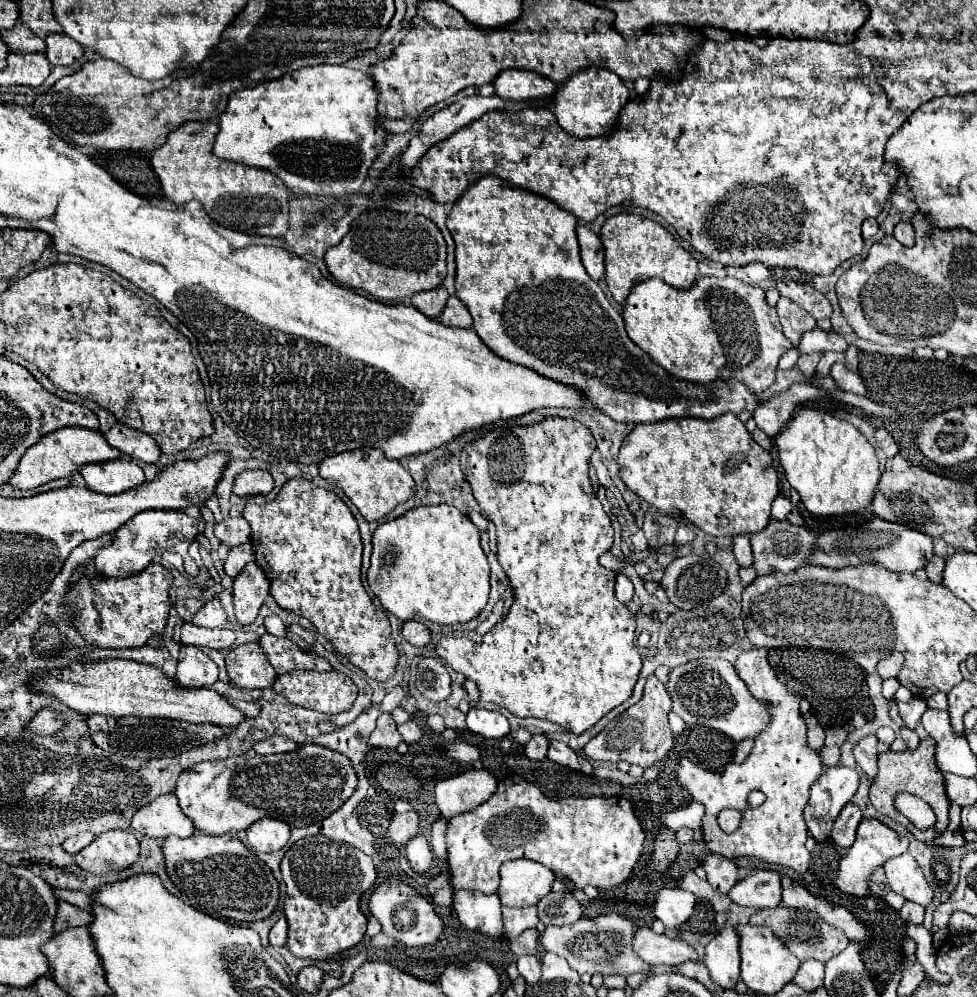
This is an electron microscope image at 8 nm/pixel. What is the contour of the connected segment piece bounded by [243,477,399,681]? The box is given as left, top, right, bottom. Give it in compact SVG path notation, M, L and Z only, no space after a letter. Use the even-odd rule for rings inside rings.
M295 477L289 479L279 495L265 503L265 505L255 505L247 503L243 517L251 523L251 539L261 547L267 549L267 569L265 575L271 583L271 595L275 601L301 617L307 617L321 635L325 635L333 647L347 657L355 667L365 671L369 677L377 681L385 681L395 673L397 665L397 647L395 639L391 635L391 625L389 617L383 609L377 609L367 595L363 583L361 583L361 537L359 537L359 527L349 511L349 507L337 497L337 493L317 487L315 483Z

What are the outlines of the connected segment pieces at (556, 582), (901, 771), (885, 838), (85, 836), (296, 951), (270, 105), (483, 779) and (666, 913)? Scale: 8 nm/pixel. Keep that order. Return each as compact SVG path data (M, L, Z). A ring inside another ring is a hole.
M543 417L539 423L533 423L533 425L513 425L513 427L499 425L491 431L487 431L477 441L465 443L465 447L461 451L461 469L463 469L463 475L465 475L467 483L471 485L473 495L475 495L479 507L483 509L485 517L489 521L493 521L497 527L497 559L499 559L503 571L507 573L511 587L515 589L515 603L509 609L509 613L505 615L505 619L501 623L497 623L489 633L485 633L481 643L473 643L467 637L443 637L437 643L439 657L443 661L447 661L447 665L451 665L457 673L461 673L467 679L477 683L477 687L481 691L479 699L483 703L495 703L499 707L505 707L509 713L513 713L517 717L539 717L539 719L553 721L571 733L587 731L603 715L607 715L611 709L615 709L617 705L627 701L633 693L633 687L635 687L639 671L641 671L641 657L639 657L635 641L633 641L633 631L637 625L635 615L627 609L627 605L623 605L615 597L615 573L609 569L603 569L599 565L599 555L603 555L611 549L613 527L611 527L609 515L603 511L599 499L595 497L589 475L587 475L587 461L589 461L593 449L595 449L595 439L593 439L589 427L585 427L583 423L579 423L575 419L567 419L567 417Z
M927 737L919 743L919 747L915 751L885 751L879 755L879 771L877 771L877 777L871 785L871 803L873 807L891 817L893 821L905 825L919 841L927 841L931 843L937 833L941 833L943 829L947 829L947 817L949 817L949 797L945 793L945 779L943 779L943 773L939 771L937 763L935 763L935 739L933 737ZM899 791L909 791L921 799L925 799L927 803L931 803L935 815L937 815L937 825L935 829L917 829L913 827L913 823L903 817L895 807L893 807L893 797L895 793Z
M861 819L859 823L859 829L857 829L857 839L853 843L853 847L847 851L847 855L841 859L841 865L839 865L839 873L833 877L833 885L837 889L841 889L843 893L851 893L851 895L869 895L869 887L867 887L867 881L849 881L849 875L853 877L867 877L875 867L881 867L887 859L891 857L897 857L901 853L907 851L907 845L909 845L909 839L895 833L893 829L889 829L887 825L879 823L877 819Z
M79 833L79 835L75 835L75 837L69 837L69 839L63 843L63 849L65 849L69 855L75 855L75 853L81 851L83 847L87 847L93 839L95 839L93 833Z
M313 835L295 841L285 851L281 875L287 885L287 947L293 955L325 961L329 955L349 949L363 939L367 917L359 909L359 899L375 885L377 879L377 869L369 855L349 843Z
M345 65L303 67L281 79L259 83L253 89L235 91L219 119L215 155L233 163L269 169L297 195L343 197L361 191L371 163L385 149L387 133L379 125L377 89L371 75Z
M469 769L435 785L435 801L445 819L475 809L497 789L495 777L485 769Z
M661 889L655 901L655 917L665 923L665 927L679 927L685 923L695 907L695 895L683 889Z

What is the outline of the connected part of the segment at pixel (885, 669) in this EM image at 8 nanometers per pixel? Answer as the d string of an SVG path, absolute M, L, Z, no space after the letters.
M891 653L889 657L881 659L881 663L877 665L877 673L883 677L883 679L889 679L891 677L897 677L903 667L903 659L901 655L897 653Z

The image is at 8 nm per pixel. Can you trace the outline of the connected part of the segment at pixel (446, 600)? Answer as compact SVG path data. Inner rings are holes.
M451 505L415 507L401 517L381 523L373 531L371 567L367 571L371 591L379 597L385 611L401 621L433 621L441 625L465 623L475 619L489 599L489 563L479 545L479 529Z

